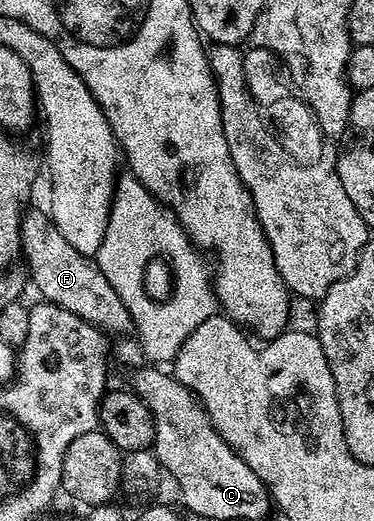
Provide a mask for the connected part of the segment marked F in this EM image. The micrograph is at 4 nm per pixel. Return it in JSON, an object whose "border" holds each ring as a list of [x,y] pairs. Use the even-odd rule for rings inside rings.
{"border":[[[27,211],[21,218],[22,244],[21,255],[26,255],[28,276],[32,284],[38,287],[38,292],[47,304],[55,304],[72,314],[76,314],[82,320],[88,320],[96,328],[102,329],[107,334],[113,332],[130,332],[132,325],[130,315],[120,302],[116,290],[104,278],[104,274],[98,268],[93,259],[89,260],[86,252],[76,250],[55,228],[54,221],[45,211]]]}

